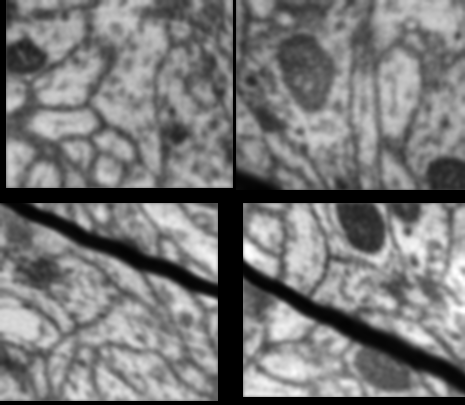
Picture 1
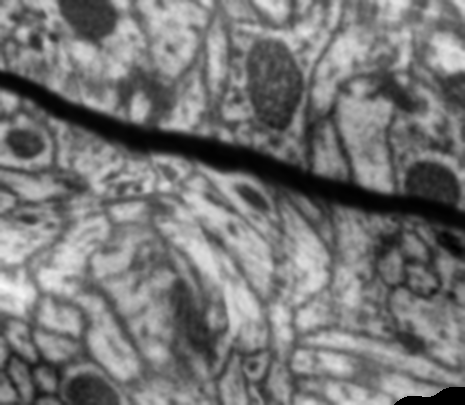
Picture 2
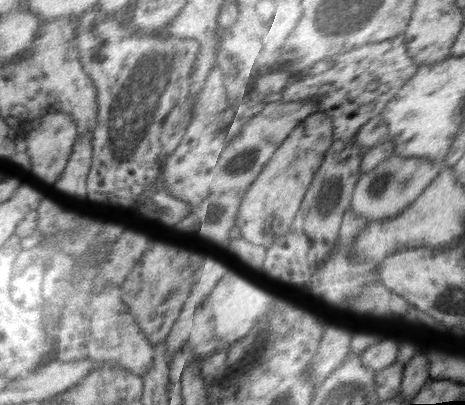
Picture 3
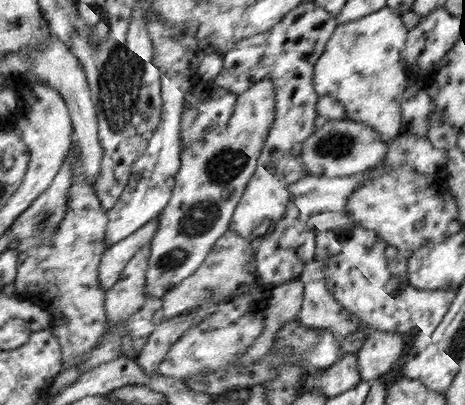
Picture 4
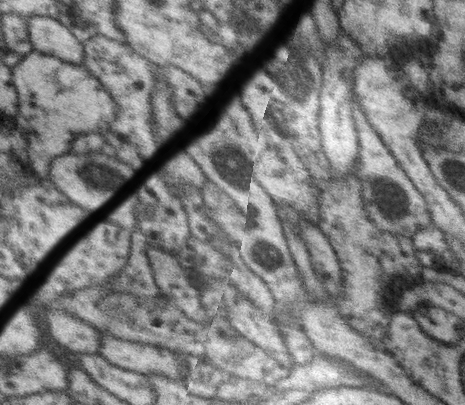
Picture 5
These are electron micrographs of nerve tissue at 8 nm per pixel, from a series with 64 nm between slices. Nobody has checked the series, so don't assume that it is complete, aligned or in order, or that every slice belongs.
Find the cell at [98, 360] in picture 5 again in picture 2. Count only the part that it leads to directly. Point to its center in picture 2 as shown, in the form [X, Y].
[56, 351]

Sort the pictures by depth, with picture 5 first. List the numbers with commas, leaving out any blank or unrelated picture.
5, 4, 2, 3, 1

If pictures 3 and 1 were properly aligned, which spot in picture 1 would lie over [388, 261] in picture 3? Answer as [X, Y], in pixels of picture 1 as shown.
[85, 11]

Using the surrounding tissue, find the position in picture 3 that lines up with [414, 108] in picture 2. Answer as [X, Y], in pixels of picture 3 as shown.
[2, 146]

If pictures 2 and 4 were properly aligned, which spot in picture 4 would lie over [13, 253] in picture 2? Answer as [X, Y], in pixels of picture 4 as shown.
[385, 316]

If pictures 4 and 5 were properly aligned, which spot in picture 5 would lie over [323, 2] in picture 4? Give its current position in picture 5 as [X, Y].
[93, 36]

